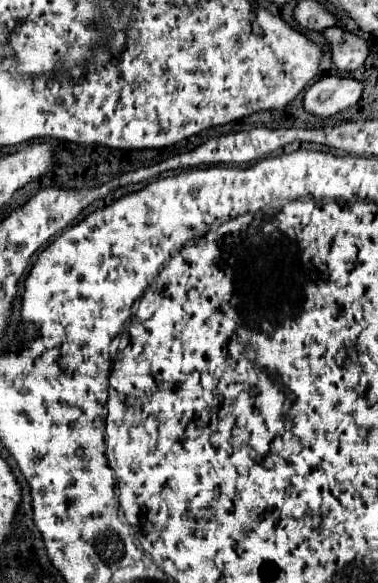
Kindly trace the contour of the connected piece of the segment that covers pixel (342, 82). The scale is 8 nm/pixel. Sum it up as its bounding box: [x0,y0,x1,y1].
[303,76,361,118]

